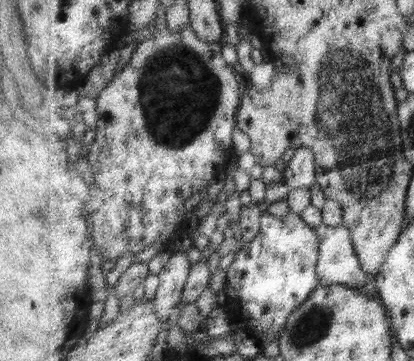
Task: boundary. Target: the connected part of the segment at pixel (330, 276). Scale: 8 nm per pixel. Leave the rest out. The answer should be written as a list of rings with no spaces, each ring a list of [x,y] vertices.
[[[327,224],[319,225],[315,228],[321,238],[321,247],[319,247],[318,277],[321,286],[347,285],[351,289],[366,289],[369,285],[375,285],[376,276],[365,272],[361,266],[361,260],[357,256],[353,240],[351,239],[351,230],[345,225],[331,226]]]

